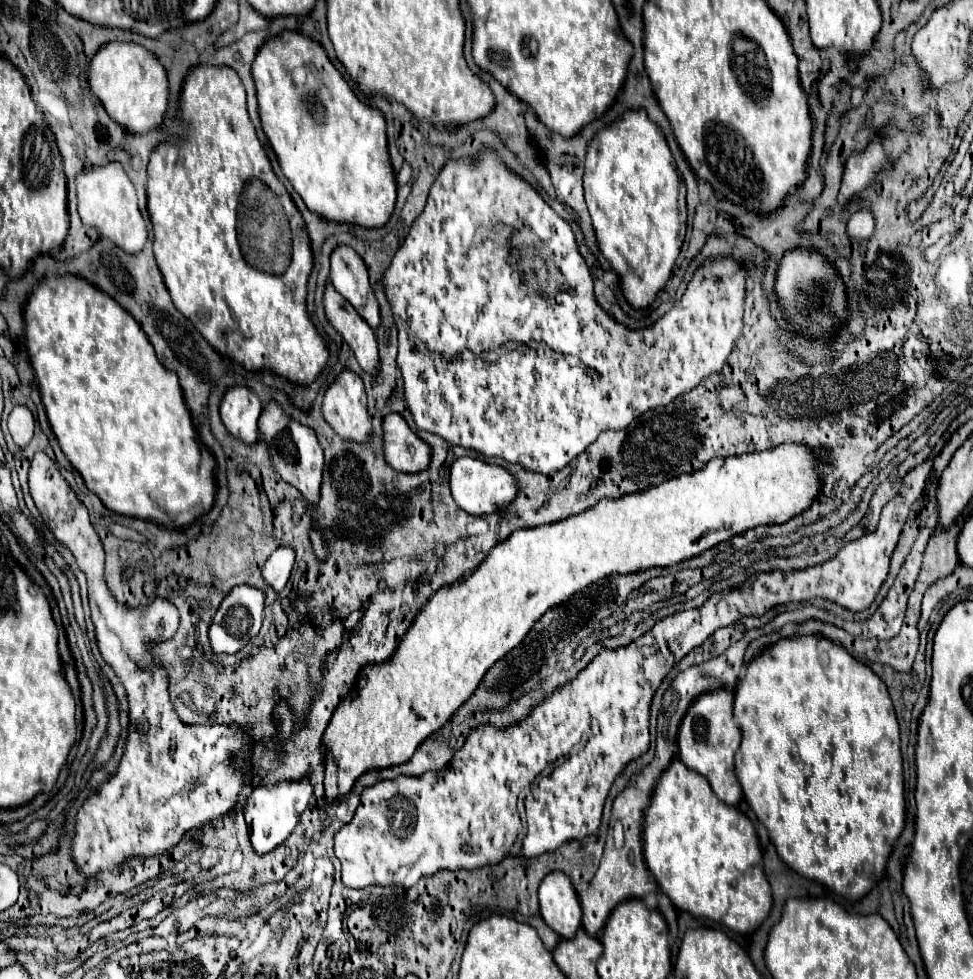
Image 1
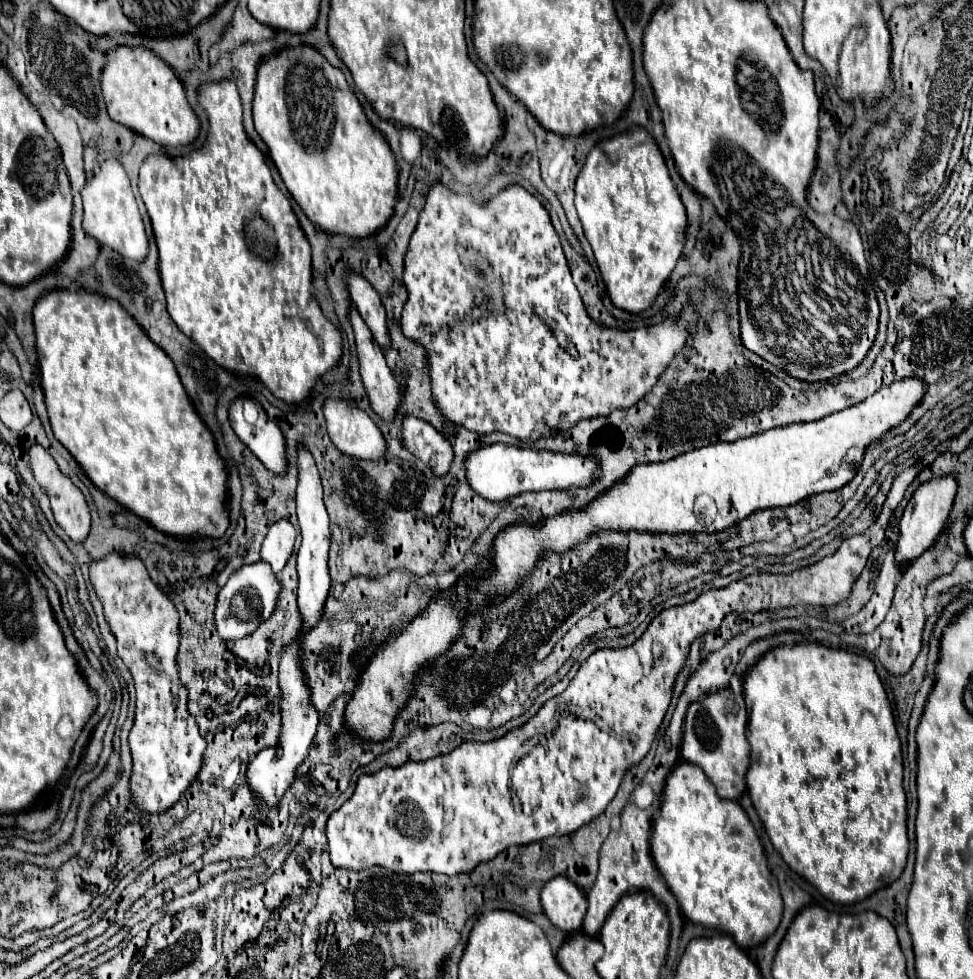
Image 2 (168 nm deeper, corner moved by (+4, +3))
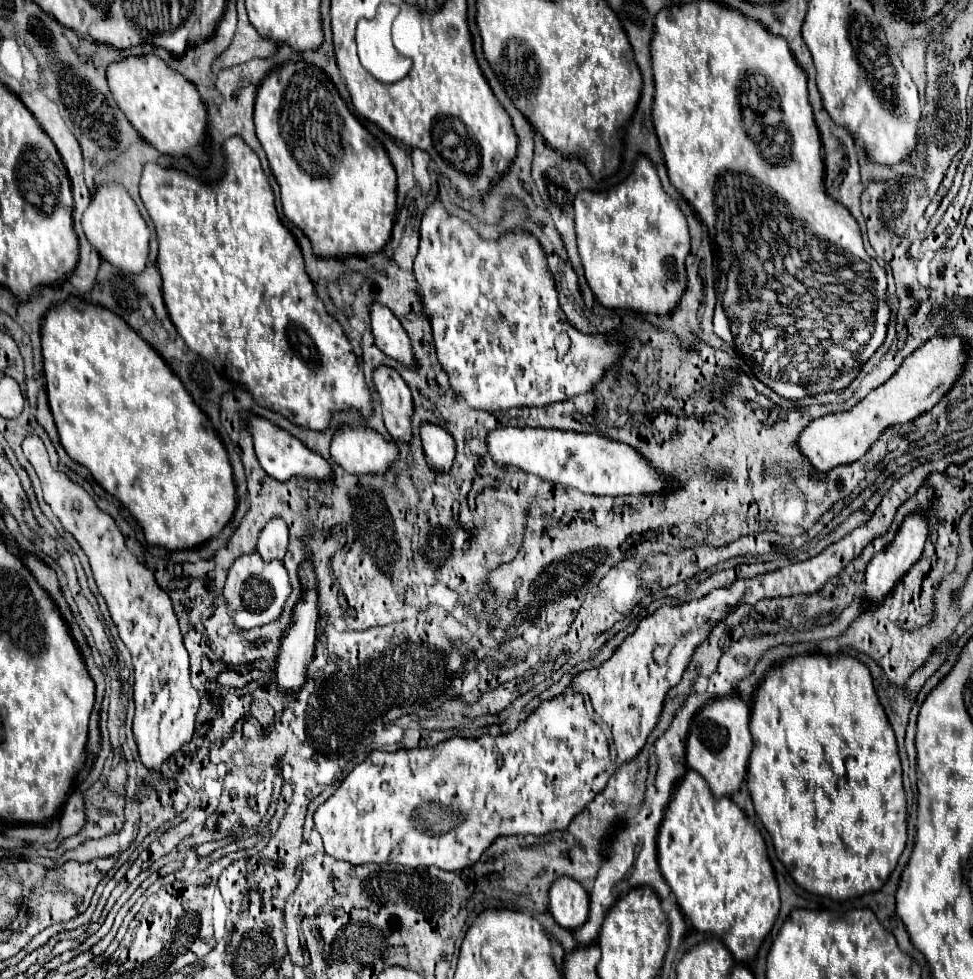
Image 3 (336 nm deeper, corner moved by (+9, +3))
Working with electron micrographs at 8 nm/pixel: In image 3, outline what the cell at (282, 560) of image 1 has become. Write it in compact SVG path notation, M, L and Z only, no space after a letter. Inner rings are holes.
M271 518L267 526L263 528L259 536L257 550L263 558L281 558L287 552L287 540L289 540L289 528L283 518Z

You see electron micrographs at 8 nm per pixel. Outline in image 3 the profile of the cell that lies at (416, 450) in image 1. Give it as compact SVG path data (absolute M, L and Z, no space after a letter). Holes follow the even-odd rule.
M423 424L421 426L421 440L423 440L423 448L425 448L429 466L439 472L449 472L453 458L455 458L453 436L441 426Z

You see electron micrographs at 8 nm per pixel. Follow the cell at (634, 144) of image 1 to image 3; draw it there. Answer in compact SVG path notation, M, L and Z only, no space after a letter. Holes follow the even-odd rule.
M639 156L631 176L605 191L583 190L575 200L575 234L585 278L595 298L609 308L625 308L643 314L671 314L687 290L685 258L689 254L689 230L677 202L669 198L649 158Z

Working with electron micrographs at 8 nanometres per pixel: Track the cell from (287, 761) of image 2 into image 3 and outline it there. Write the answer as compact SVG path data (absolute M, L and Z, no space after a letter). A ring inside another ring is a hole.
M305 558L299 570L301 582L305 586L305 596L299 600L295 608L293 624L287 628L287 632L281 638L281 652L279 652L279 664L277 664L277 684L285 690L297 690L301 682L305 682L305 666L309 664L309 658L313 658L313 642L315 642L315 622L317 622L317 594L315 594L315 574L311 562Z

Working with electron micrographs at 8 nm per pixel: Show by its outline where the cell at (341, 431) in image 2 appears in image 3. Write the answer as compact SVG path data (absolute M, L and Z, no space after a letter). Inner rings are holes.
M341 428L331 440L331 458L349 474L367 476L367 474L385 474L399 460L399 446L387 442L381 434L371 428Z

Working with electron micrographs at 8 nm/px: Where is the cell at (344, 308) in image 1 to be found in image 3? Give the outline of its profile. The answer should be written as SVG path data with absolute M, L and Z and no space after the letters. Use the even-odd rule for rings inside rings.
M379 366L373 374L375 388L383 406L383 420L387 432L397 442L411 442L411 416L413 416L413 396L405 380L387 366Z

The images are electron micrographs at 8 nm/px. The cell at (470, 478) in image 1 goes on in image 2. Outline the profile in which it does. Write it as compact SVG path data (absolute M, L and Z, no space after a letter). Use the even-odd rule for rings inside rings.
M492 444L470 452L464 460L464 470L468 486L474 490L474 494L482 496L488 502L504 502L522 492L588 486L598 476L598 464L594 462L594 456L582 458L554 452L536 452L506 444Z

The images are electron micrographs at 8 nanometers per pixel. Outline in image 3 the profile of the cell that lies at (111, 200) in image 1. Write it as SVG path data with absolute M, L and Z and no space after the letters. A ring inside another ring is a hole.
M113 182L97 190L89 208L83 212L83 230L89 242L101 254L101 258L107 260L111 266L119 268L121 272L129 272L129 274L139 274L145 270L151 232L143 216L139 214L135 202L131 200L131 196L121 184Z

